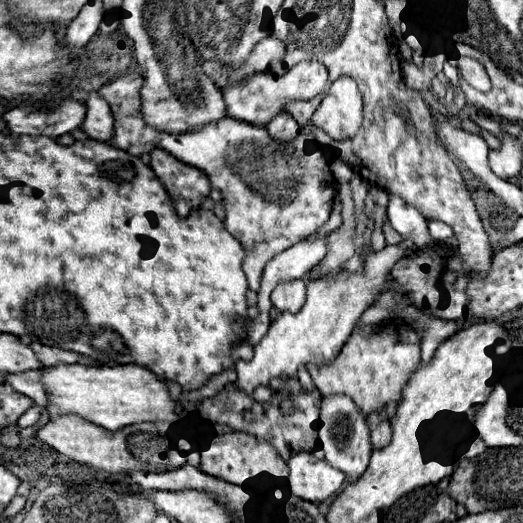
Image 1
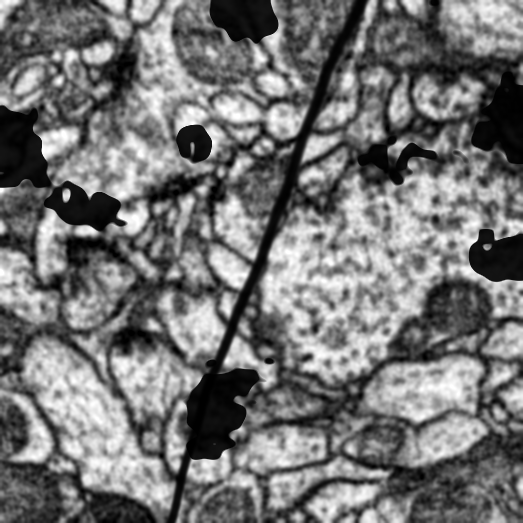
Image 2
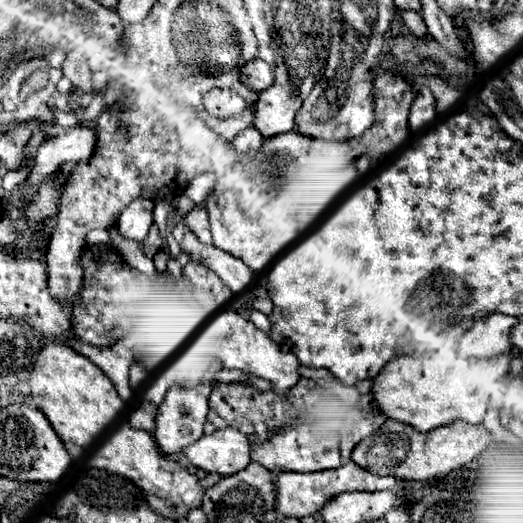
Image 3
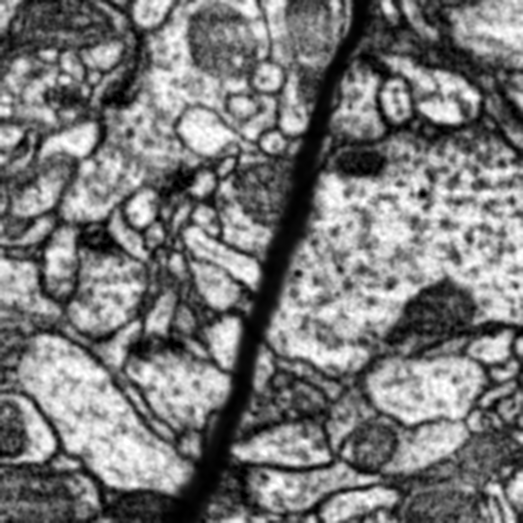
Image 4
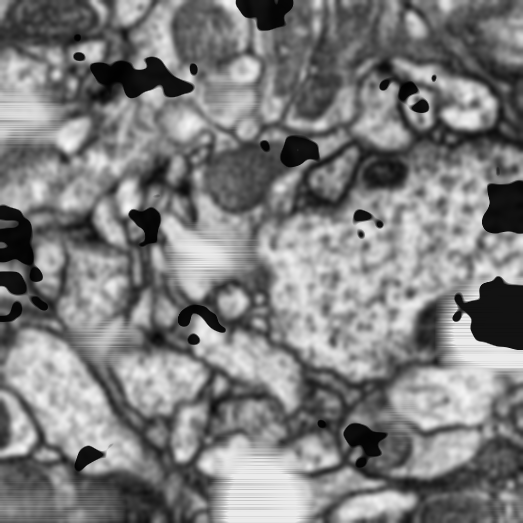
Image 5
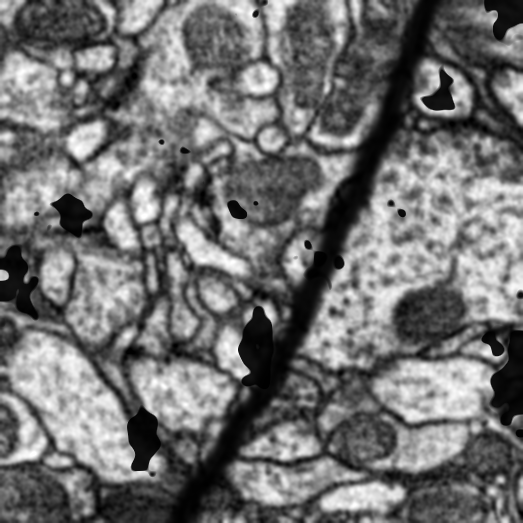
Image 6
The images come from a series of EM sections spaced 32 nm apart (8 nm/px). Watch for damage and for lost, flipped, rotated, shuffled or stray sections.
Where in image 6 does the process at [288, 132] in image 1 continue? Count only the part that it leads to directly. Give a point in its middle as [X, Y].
[273, 139]

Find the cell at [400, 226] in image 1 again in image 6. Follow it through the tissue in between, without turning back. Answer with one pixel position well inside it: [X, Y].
[146, 195]

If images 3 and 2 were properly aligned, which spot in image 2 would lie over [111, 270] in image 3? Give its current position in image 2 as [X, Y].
[100, 261]

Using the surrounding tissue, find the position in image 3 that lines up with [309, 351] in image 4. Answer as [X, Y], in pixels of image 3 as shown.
[333, 358]

